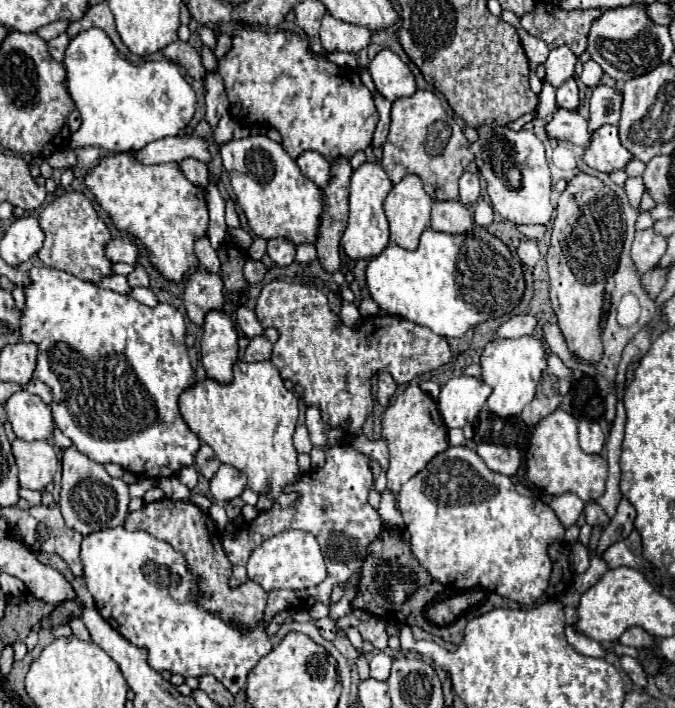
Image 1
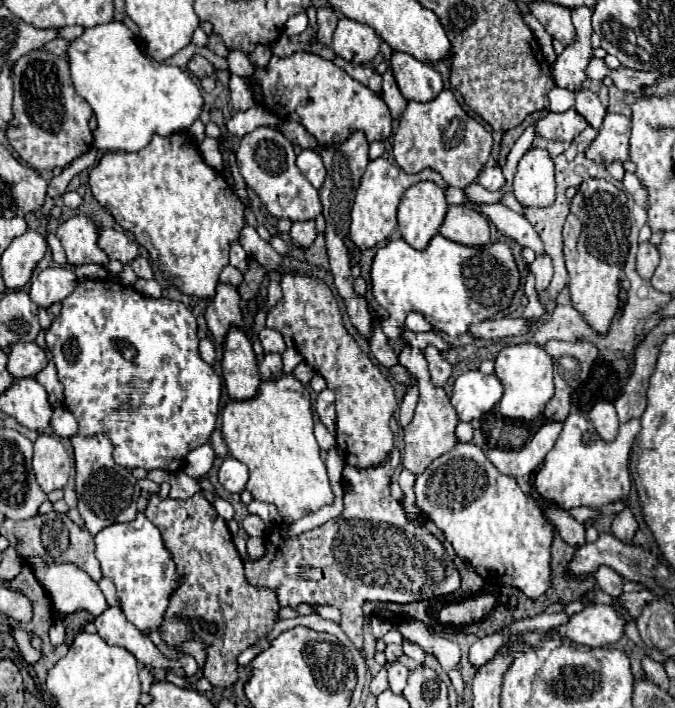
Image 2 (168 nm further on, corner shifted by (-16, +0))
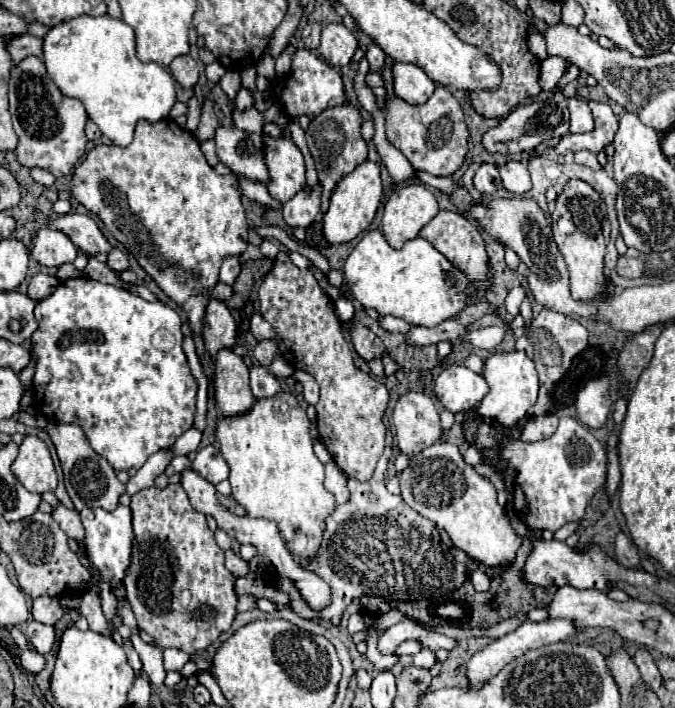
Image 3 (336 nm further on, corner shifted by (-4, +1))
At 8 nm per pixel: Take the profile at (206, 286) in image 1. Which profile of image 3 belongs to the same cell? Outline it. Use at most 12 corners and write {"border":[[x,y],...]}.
{"border":[[220,299],[206,307],[202,339],[212,359],[232,347],[236,323]]}

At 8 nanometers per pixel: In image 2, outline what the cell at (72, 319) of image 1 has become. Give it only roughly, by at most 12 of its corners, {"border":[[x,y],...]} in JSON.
{"border":[[80,280],[46,332],[64,406],[176,472],[222,382],[176,300]]}

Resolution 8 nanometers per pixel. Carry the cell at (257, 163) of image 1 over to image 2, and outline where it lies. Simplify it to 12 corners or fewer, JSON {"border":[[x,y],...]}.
{"border":[[280,130],[248,132],[236,148],[244,182],[292,222],[322,212]]}

